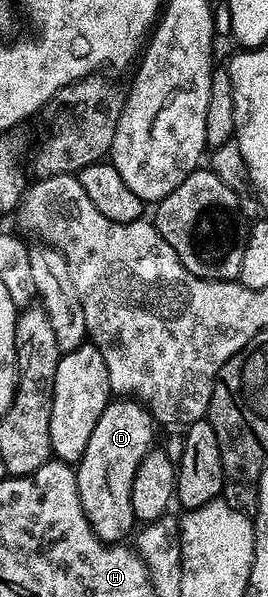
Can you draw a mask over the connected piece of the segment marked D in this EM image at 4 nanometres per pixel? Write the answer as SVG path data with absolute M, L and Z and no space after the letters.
M132 399L110 400L103 415L99 415L99 423L95 423L95 431L91 431L87 451L83 451L81 460L76 462L79 503L83 503L89 526L101 541L121 543L129 532L134 532L131 483L139 463L154 444L153 429L155 422L141 402Z

